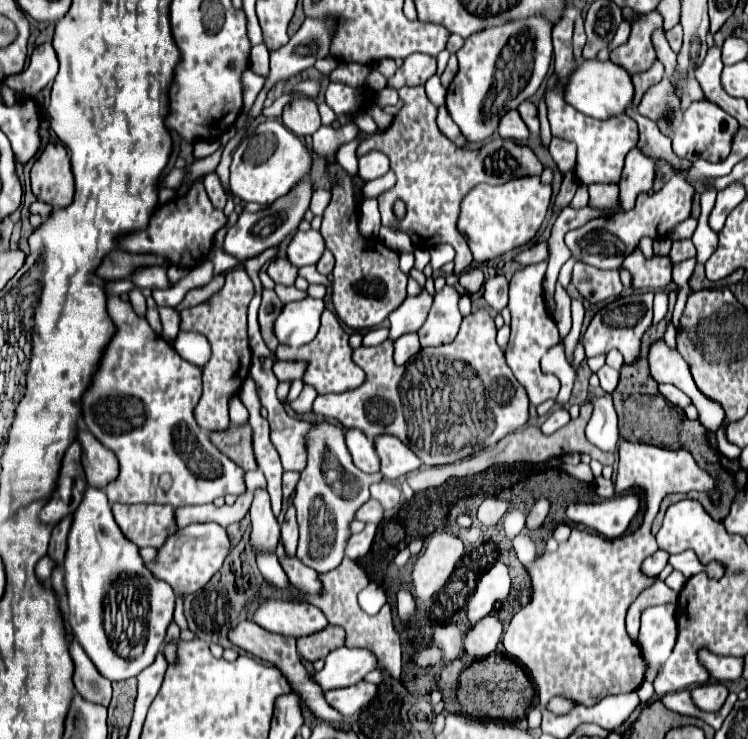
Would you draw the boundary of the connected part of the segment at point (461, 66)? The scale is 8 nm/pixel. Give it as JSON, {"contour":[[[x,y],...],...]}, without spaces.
{"contour":[[[530,15],[478,31],[466,39],[464,47],[456,53],[458,73],[448,87],[446,107],[468,141],[488,139],[504,111],[516,109],[538,91],[552,61],[550,33],[552,23],[544,15]]]}

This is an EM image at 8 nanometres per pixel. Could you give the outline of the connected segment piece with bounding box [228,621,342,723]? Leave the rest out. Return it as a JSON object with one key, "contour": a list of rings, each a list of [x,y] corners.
{"contour":[[[240,621],[236,627],[232,627],[232,631],[228,631],[228,639],[230,639],[232,645],[260,657],[262,661],[272,663],[274,667],[278,667],[282,671],[282,675],[292,683],[292,689],[302,695],[304,703],[312,709],[314,715],[318,715],[320,719],[330,721],[330,723],[340,723],[342,721],[342,715],[326,703],[324,693],[320,691],[320,687],[316,687],[316,683],[312,683],[312,677],[306,673],[306,669],[304,669],[304,665],[298,657],[298,651],[296,651],[296,639],[284,637],[284,635],[278,635],[278,633],[270,633],[270,631],[262,629],[260,625],[252,623],[252,621]]]}

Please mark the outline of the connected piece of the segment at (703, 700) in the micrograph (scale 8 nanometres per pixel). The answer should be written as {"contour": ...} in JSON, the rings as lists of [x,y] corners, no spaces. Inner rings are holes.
{"contour":[[[710,683],[710,685],[700,685],[690,689],[692,703],[702,711],[712,711],[712,713],[722,707],[726,695],[728,695],[728,689],[720,683]]]}

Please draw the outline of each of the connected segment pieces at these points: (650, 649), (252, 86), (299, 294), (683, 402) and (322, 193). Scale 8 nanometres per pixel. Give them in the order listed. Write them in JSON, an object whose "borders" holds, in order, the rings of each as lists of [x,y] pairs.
{"borders":[[[[646,607],[640,615],[640,637],[638,647],[648,663],[646,681],[654,681],[660,669],[664,667],[672,645],[674,645],[674,629],[676,629],[676,609]]],[[[250,69],[244,73],[244,111],[250,111],[250,107],[256,101],[258,91],[262,89],[262,85],[264,85],[264,77],[252,73]]],[[[276,285],[276,293],[280,297],[282,303],[290,303],[290,301],[296,301],[296,299],[304,299],[308,293],[306,291],[300,291],[296,287],[286,287],[286,285]]],[[[660,385],[658,387],[658,391],[664,395],[664,399],[668,399],[668,403],[670,405],[674,405],[674,407],[686,407],[686,405],[690,405],[690,399],[678,389],[678,387],[674,387],[674,385]]],[[[316,189],[316,191],[314,191],[314,195],[312,195],[310,211],[312,211],[314,215],[320,215],[320,217],[322,217],[324,209],[326,209],[326,207],[328,207],[328,203],[330,203],[330,197],[332,197],[332,193],[330,193],[330,191],[326,191],[326,189]]]]}

